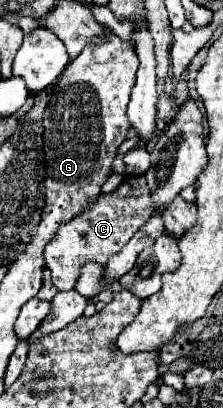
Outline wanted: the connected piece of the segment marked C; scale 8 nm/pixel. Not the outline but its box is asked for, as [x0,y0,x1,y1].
[45,177,155,291]

